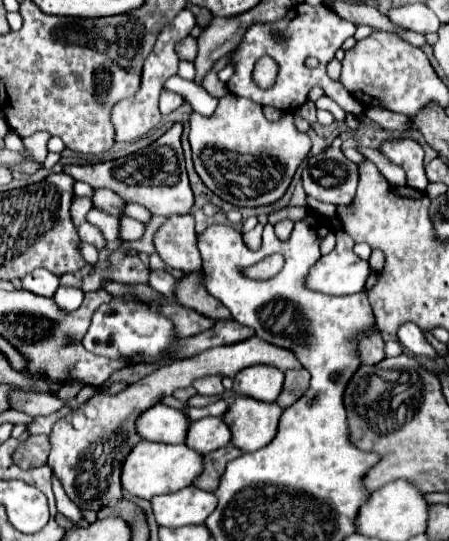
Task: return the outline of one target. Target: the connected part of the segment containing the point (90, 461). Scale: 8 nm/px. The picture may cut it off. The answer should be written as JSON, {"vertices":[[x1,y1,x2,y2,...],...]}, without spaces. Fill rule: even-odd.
{"vertices":[[259,337,245,339,235,345,215,347,203,351,191,359,183,359,179,363,169,363,165,367,155,369,151,375,143,377,141,381,121,389,115,395,93,395,87,403,73,409,67,417,61,417,49,437,51,437,51,451,49,451,49,467,59,477,65,493,73,503,115,503,123,497,121,493,121,469,123,459,131,453,131,447,141,441,135,423,137,417,147,411,149,407,157,405,163,397,171,395,175,389,189,387,197,377,205,375,225,375,235,377,241,369,251,367,255,363,275,365,281,371,287,369,301,369,301,363,281,347,275,347]]}

